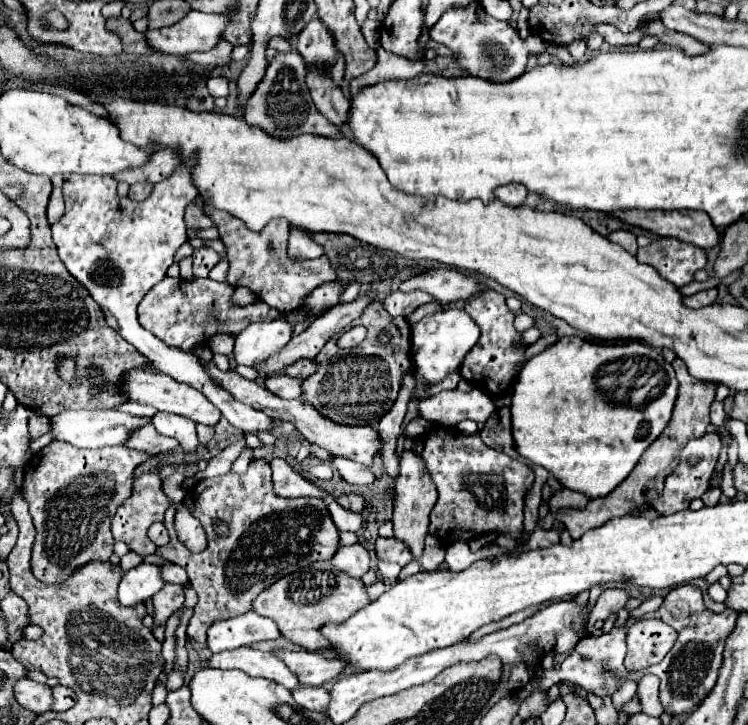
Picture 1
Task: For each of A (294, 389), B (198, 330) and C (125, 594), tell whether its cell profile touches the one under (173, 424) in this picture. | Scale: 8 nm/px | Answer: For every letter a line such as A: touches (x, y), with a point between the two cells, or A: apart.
A: apart
B: apart
C: apart

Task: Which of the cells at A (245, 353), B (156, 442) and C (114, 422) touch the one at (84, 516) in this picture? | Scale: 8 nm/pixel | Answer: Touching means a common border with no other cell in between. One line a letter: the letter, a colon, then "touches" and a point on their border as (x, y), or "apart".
A: apart
B: touches (138, 449)
C: touches (86, 448)

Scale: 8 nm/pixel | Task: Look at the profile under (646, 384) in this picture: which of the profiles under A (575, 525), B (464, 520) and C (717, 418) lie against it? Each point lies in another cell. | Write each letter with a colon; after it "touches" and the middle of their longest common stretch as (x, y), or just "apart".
A: touches (674, 402)
B: touches (525, 460)
C: apart

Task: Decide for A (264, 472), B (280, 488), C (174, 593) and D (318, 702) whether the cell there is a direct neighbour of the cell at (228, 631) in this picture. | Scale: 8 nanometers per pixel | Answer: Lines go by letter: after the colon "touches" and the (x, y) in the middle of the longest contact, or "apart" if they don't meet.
A: touches (224, 619)
B: apart
C: apart
D: apart

